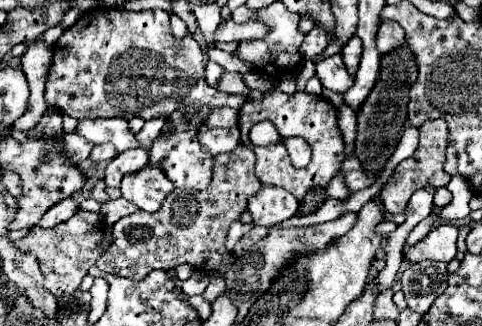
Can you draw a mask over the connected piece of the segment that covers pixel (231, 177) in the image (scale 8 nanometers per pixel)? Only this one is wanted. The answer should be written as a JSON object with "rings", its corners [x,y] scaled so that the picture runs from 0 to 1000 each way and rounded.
{"rings":[[[492,445],[479,469],[446,475],[438,561],[442,580],[413,592],[400,580],[359,580],[330,647],[280,647],[243,678],[230,709],[234,739],[205,788],[201,819],[226,844],[293,862],[317,825],[351,831],[380,807],[425,837],[446,831],[463,807],[483,807],[483,782],[467,758],[475,690],[496,678],[517,604],[541,580],[541,555],[529,537],[529,469],[508,445]]]}

